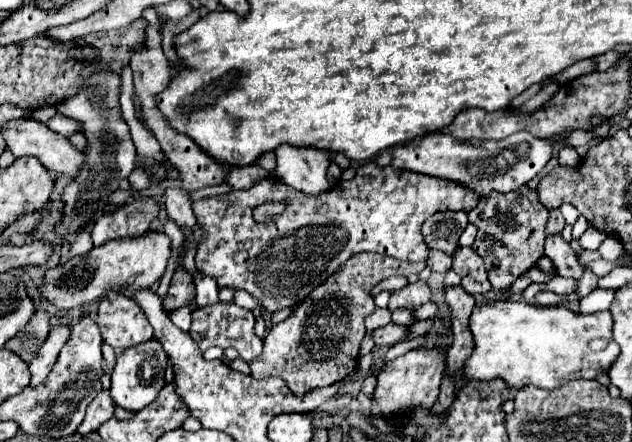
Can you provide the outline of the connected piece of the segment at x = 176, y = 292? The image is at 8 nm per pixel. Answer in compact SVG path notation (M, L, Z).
M176 269L176 273L172 277L172 283L170 283L170 289L168 289L168 297L162 303L164 309L172 311L176 307L182 307L182 305L194 301L194 297L196 297L194 277L184 273L182 269Z

